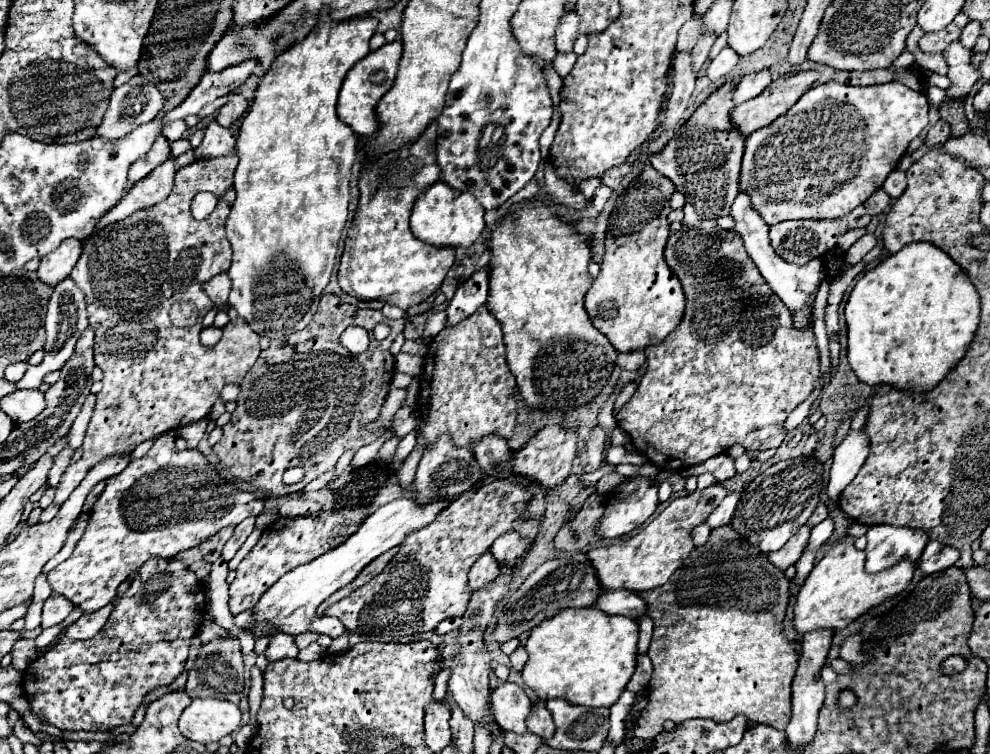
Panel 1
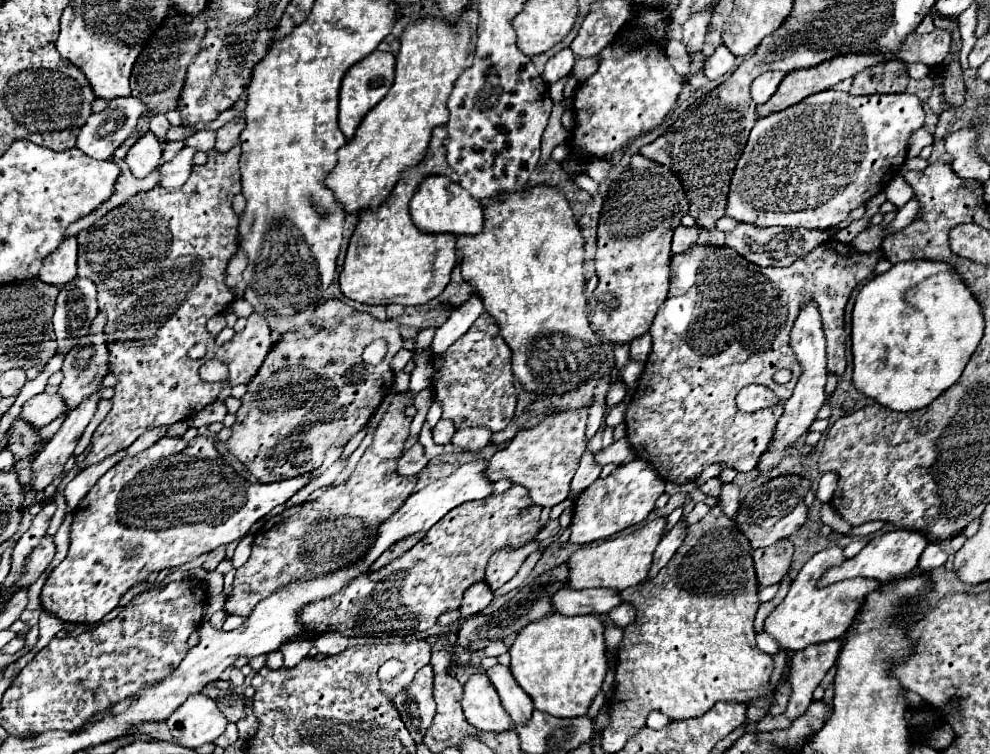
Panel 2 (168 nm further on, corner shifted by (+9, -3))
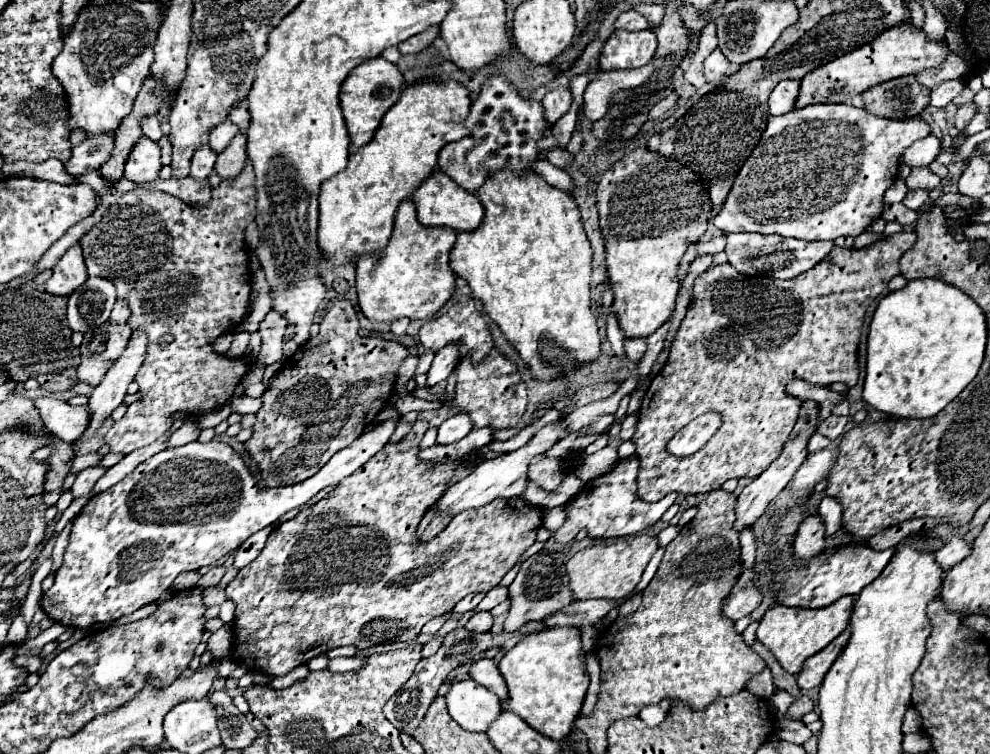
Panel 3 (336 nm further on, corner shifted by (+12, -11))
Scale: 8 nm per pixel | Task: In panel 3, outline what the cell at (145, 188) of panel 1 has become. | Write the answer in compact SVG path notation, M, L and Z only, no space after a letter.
M202 145L196 155L192 157L192 171L190 177L198 177L198 179L206 179L216 163L216 153L210 149L210 145Z

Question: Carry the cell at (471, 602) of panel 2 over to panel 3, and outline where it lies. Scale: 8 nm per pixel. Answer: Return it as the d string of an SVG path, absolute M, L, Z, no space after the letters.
M482 611L482 613L474 615L474 617L466 623L466 629L468 629L468 631L474 631L474 633L486 633L486 631L492 629L492 623L494 623L494 617L492 617L490 613Z

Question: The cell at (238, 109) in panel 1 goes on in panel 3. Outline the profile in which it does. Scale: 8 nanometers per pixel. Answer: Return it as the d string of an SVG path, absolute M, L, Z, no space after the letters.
M238 133L232 143L218 155L216 159L216 175L220 179L234 179L242 173L244 165L248 161L248 153L246 153L246 135Z

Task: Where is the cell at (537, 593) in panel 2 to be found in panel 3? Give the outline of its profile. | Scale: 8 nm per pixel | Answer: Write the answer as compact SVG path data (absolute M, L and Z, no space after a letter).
M458 627L458 629L450 631L450 633L444 637L442 647L440 647L432 657L422 659L422 661L416 665L414 675L390 697L390 701L388 701L386 707L384 707L386 719L388 719L392 725L396 725L396 729L400 729L400 731L412 735L414 729L416 729L416 727L420 725L420 721L424 719L424 715L426 715L430 703L434 701L436 691L438 691L438 687L442 685L444 677L446 677L452 669L456 669L456 667L462 663L464 657L466 657L468 661L478 659L480 653L486 653L486 649L490 647L490 643L492 643L492 635L490 635L490 633L470 633L470 631L466 631L464 627Z

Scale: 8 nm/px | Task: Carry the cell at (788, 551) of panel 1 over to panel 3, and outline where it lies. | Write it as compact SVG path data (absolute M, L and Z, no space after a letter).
M754 569L744 571L744 573L738 577L738 581L736 581L736 585L732 587L728 599L724 601L724 611L722 611L722 615L724 615L726 619L738 621L738 619L750 615L750 613L760 605L762 595L760 595L754 579L756 579Z

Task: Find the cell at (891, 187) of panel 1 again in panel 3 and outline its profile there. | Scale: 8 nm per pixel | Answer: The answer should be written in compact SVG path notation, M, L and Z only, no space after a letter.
M914 189L914 191L908 191L908 195L904 197L902 203L904 203L908 209L918 211L920 207L926 205L928 199L930 199L930 191L928 191L928 189Z

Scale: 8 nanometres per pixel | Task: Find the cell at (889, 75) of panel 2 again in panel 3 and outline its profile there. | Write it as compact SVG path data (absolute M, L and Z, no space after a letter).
M900 77L880 83L862 93L866 109L888 119L914 119L930 105L930 89L924 89L914 77Z

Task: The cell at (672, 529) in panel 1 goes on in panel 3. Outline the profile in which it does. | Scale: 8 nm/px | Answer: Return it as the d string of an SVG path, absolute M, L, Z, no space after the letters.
M632 535L618 539L610 545L594 545L578 551L568 563L566 571L570 575L570 591L574 599L624 599L628 597L636 585L640 583L640 577L652 559L652 555L658 549L658 539L650 535Z

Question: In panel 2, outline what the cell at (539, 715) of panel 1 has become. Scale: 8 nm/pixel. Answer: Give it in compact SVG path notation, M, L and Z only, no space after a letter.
M495 665L487 671L491 683L495 685L501 703L505 707L505 711L509 713L509 717L513 719L513 723L527 723L531 719L533 713L533 701L529 699L527 693L523 693L523 689L515 683L509 667L503 665Z

